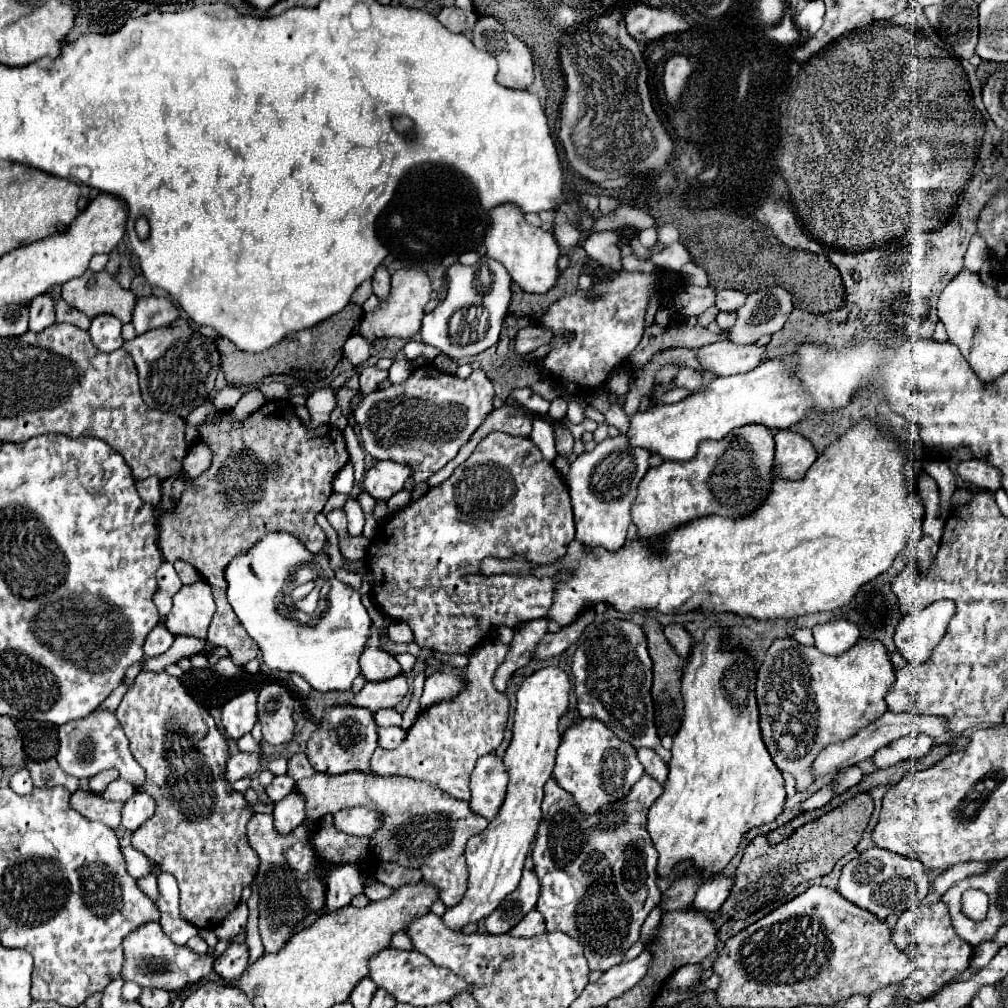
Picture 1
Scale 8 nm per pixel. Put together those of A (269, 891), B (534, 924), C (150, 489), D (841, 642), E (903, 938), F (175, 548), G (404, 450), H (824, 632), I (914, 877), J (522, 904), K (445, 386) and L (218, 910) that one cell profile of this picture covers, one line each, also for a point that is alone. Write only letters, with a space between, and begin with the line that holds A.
A
B
C
D H
E
F
G K
I
J
L

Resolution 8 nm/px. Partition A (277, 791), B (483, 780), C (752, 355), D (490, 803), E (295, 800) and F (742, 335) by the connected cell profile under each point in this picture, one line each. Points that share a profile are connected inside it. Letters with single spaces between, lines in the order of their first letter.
A
B D
C
E
F

